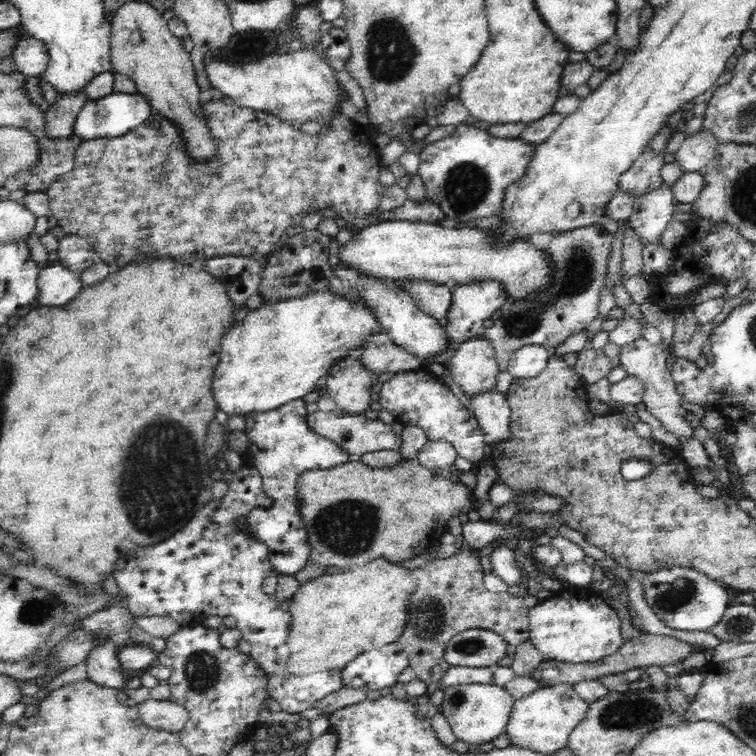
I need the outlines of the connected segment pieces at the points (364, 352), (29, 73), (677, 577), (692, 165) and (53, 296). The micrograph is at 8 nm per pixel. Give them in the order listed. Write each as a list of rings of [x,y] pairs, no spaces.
[[[386,333],[372,336],[360,348],[361,363],[372,373],[413,371],[423,367],[420,359],[398,346]]]
[[[26,36],[16,44],[12,59],[17,71],[28,77],[40,77],[48,68],[48,48],[40,40]]]
[[[662,568],[646,573],[641,583],[650,608],[666,626],[674,630],[708,631],[722,620],[725,610],[732,604],[721,581],[712,580],[694,568]]]
[[[700,128],[691,136],[686,136],[676,152],[676,164],[686,172],[699,172],[704,169],[716,156],[716,148],[720,142],[713,132]]]
[[[62,263],[48,265],[46,268],[41,269],[37,280],[38,305],[44,305],[45,307],[64,307],[72,302],[83,291],[80,276],[81,273],[68,270]]]

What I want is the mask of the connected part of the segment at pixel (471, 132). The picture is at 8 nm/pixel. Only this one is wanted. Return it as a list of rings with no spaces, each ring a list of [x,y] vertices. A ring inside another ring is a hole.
[[[462,122],[456,125],[456,129],[449,136],[429,143],[418,152],[420,164],[417,174],[424,181],[427,198],[441,208],[451,223],[478,220],[495,215],[501,210],[501,198],[504,197],[505,188],[523,175],[535,148],[522,139],[494,137],[486,129]]]

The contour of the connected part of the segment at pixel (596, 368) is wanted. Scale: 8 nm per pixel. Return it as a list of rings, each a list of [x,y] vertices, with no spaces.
[[[585,348],[577,354],[576,374],[588,384],[598,382],[613,370],[605,349]]]

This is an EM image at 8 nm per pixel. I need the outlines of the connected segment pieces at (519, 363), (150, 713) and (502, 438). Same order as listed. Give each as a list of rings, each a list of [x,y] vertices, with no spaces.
[[[538,345],[523,346],[511,354],[507,371],[517,379],[535,377],[551,355],[551,350]]]
[[[151,697],[138,703],[140,720],[148,726],[161,731],[178,734],[189,719],[189,712],[179,704],[166,700],[155,700]]]
[[[499,391],[470,398],[470,409],[476,415],[478,424],[489,444],[507,442],[514,433],[510,427],[510,413],[506,395]]]

